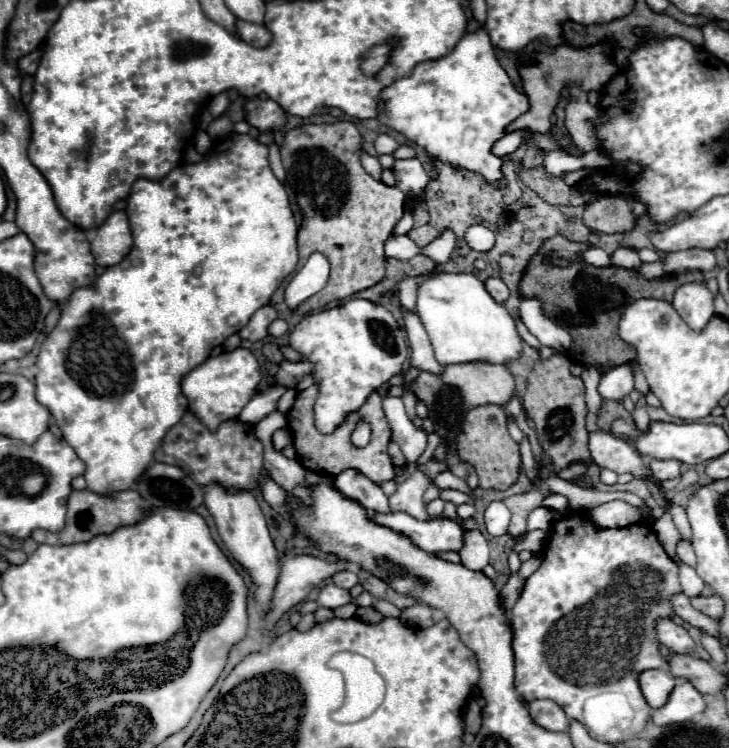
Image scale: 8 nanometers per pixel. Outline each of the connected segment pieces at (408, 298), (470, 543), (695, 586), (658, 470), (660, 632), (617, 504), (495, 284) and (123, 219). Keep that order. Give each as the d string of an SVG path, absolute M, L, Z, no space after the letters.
M403 276L397 284L395 284L395 290L397 290L397 298L399 302L403 304L403 308L407 310L413 310L415 308L415 288L417 288L417 282L421 278L411 278L411 276Z
M477 530L465 532L465 544L459 554L461 564L465 564L471 570L483 570L483 566L489 562L489 548L483 534Z
M677 562L677 566L679 566L679 582L681 582L681 592L683 594L687 594L689 598L693 598L693 596L697 596L701 590L703 590L703 580L697 576L697 572L691 568L691 566L687 566L687 564L681 564L681 562Z
M651 460L651 472L657 480L671 480L681 476L681 462L679 460Z
M671 618L657 620L657 640L675 654L693 654L695 648L695 642L687 634L687 630Z
M621 500L601 504L589 510L589 514L591 520L601 528L623 528L629 526L629 522L633 524L633 520L641 520L641 512L635 506Z
M487 278L485 286L487 286L489 294L493 296L493 300L497 300L499 304L503 304L509 298L509 288L505 286L503 280L499 280L499 278Z
M123 210L113 212L95 232L91 240L91 252L99 266L119 264L131 250L133 238L127 214Z

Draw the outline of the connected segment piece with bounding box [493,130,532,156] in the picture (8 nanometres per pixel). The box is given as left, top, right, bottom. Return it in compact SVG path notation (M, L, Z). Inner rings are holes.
M518 130L509 132L507 136L503 136L495 146L493 146L493 154L497 156L507 156L511 152L515 152L523 140L528 139L531 136L531 132L528 130ZM513 136L516 136L513 138Z

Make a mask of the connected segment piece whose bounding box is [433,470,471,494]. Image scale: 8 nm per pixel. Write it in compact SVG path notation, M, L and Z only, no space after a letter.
M449 470L437 474L437 476L433 478L433 484L435 484L439 490L453 488L453 490L461 490L461 492L465 492L465 494L471 494L469 486L467 486L463 480L459 480L457 476L453 476L453 472L449 472Z

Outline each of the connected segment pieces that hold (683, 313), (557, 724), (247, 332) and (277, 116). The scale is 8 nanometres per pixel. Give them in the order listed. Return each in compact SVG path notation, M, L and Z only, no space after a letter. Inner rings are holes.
M705 282L683 284L675 292L673 308L685 320L685 324L689 324L689 328L693 328L695 332L701 332L713 316L713 296L707 290Z
M533 700L533 702L529 702L529 714L545 730L565 732L569 728L569 718L565 716L563 708L559 704L555 704L553 700Z
M267 304L267 306L259 308L259 310L251 316L249 324L247 324L245 328L241 328L239 336L241 336L241 338L247 338L247 340L251 340L251 342L263 340L263 338L267 336L267 326L269 326L275 318L277 318L275 308L273 308L271 304Z
M251 98L245 102L245 110L247 110L247 122L259 128L261 132L277 130L285 124L285 110L273 100Z

